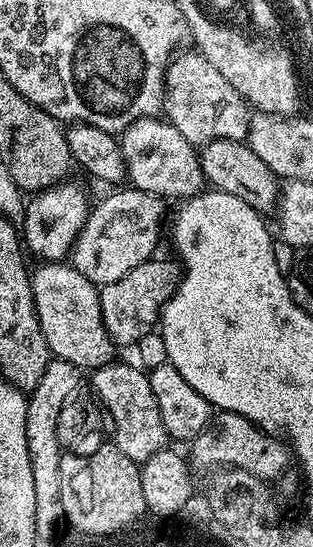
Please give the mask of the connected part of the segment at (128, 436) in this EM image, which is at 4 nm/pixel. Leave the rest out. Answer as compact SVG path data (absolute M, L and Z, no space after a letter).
M116 360L109 365L100 366L96 370L91 371L90 378L92 378L93 390L91 393L99 399L102 406L102 401L104 401L105 407L103 406L103 409L106 411L106 414L106 409L108 409L108 414L112 417L112 434L116 437L113 438L114 444L125 456L130 456L130 460L142 464L146 460L150 460L150 456L154 456L154 452L165 449L169 436L162 424L162 416L158 412L158 402L154 400L154 392L150 392L150 380L145 371L142 372L136 366L127 366L126 363Z

